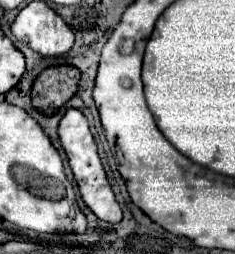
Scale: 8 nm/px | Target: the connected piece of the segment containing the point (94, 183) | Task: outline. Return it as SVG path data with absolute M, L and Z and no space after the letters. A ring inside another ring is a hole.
M68 109L58 125L58 137L60 137L60 143L62 143L62 149L68 157L68 163L70 163L70 169L74 173L74 179L78 183L78 189L80 189L80 195L82 195L82 201L86 203L86 207L102 221L108 221L108 223L120 223L122 221L122 209L120 205L116 203L116 197L112 193L112 187L106 179L106 173L104 173L104 167L102 167L102 161L98 157L98 149L96 149L96 143L92 139L92 133L90 133L90 127L88 127L88 121L86 117L78 111L78 109Z

